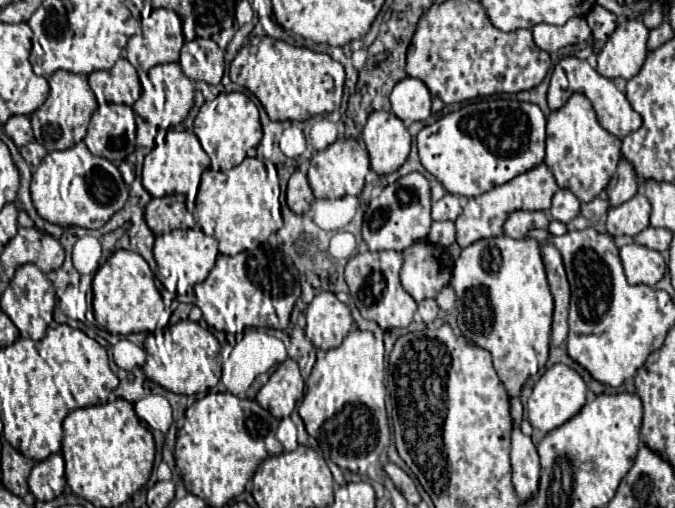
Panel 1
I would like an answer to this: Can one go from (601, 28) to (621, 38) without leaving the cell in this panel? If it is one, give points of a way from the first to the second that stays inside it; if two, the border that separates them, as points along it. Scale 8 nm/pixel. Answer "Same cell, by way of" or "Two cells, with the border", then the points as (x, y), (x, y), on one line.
Two cells, with the border (595, 58), (599, 55), (599, 52), (602, 50), (602, 47), (606, 44), (608, 37), (614, 32), (614, 29), (617, 27), (618, 20)

